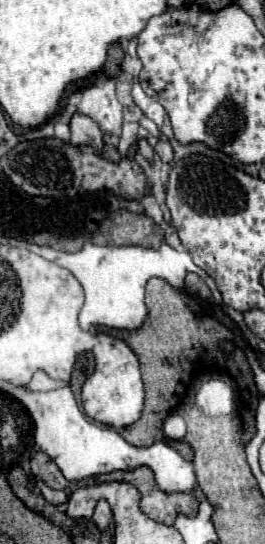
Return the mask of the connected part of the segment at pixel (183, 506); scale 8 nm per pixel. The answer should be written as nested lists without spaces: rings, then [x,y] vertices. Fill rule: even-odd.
[[[139,466],[129,470],[129,482],[137,484],[141,490],[141,508],[149,518],[161,524],[173,524],[177,514],[195,514],[197,500],[185,492],[163,492],[153,476],[153,470]]]

